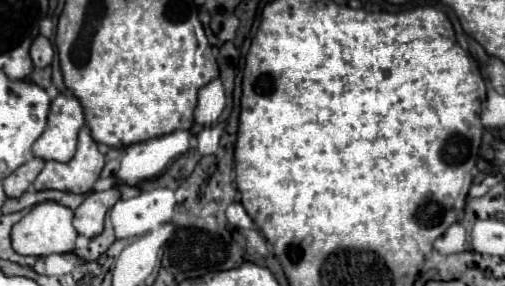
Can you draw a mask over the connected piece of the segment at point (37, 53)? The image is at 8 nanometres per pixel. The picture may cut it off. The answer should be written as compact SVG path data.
M37 36L31 44L31 60L35 68L45 68L53 60L53 48L51 42L45 36Z

